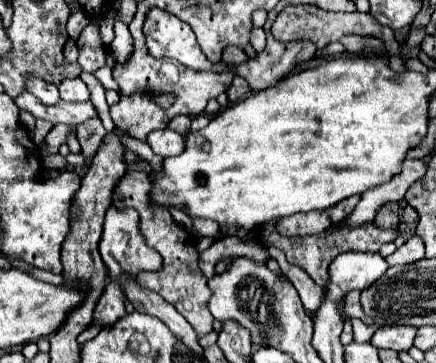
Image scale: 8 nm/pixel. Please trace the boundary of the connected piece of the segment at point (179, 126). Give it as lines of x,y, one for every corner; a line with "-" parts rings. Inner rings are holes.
176,116
168,124
168,128
185,135
190,131
191,118
189,116

